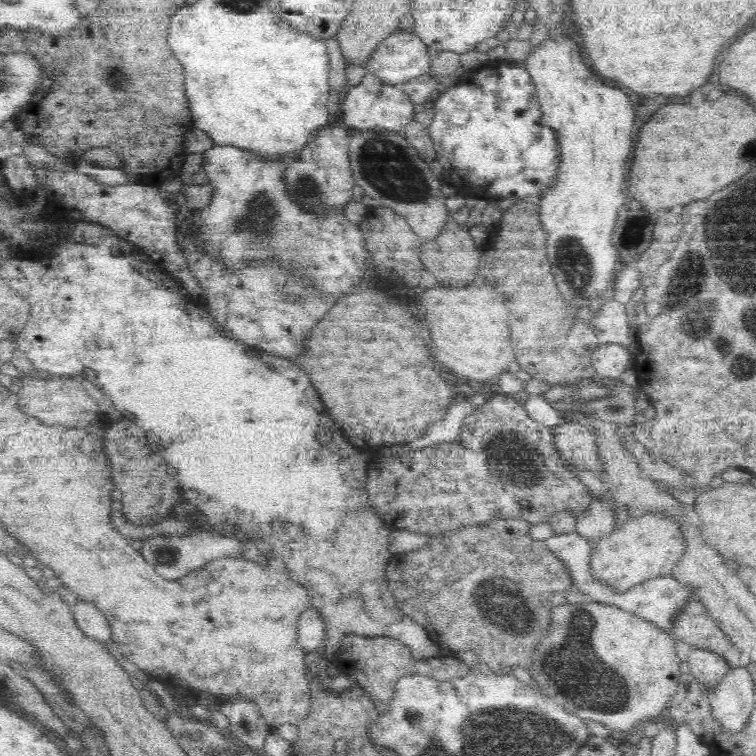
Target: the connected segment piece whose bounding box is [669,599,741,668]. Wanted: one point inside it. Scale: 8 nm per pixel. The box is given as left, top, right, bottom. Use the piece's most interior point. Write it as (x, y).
(693, 625)

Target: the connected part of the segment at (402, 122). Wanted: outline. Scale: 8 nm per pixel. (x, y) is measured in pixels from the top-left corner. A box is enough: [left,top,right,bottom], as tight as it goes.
[341,73,414,132]

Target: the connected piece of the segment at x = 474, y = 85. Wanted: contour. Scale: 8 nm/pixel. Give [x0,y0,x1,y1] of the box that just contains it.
[429,59,560,200]

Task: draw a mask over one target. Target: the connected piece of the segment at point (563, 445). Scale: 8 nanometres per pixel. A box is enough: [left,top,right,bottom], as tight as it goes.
[552,420,603,473]

